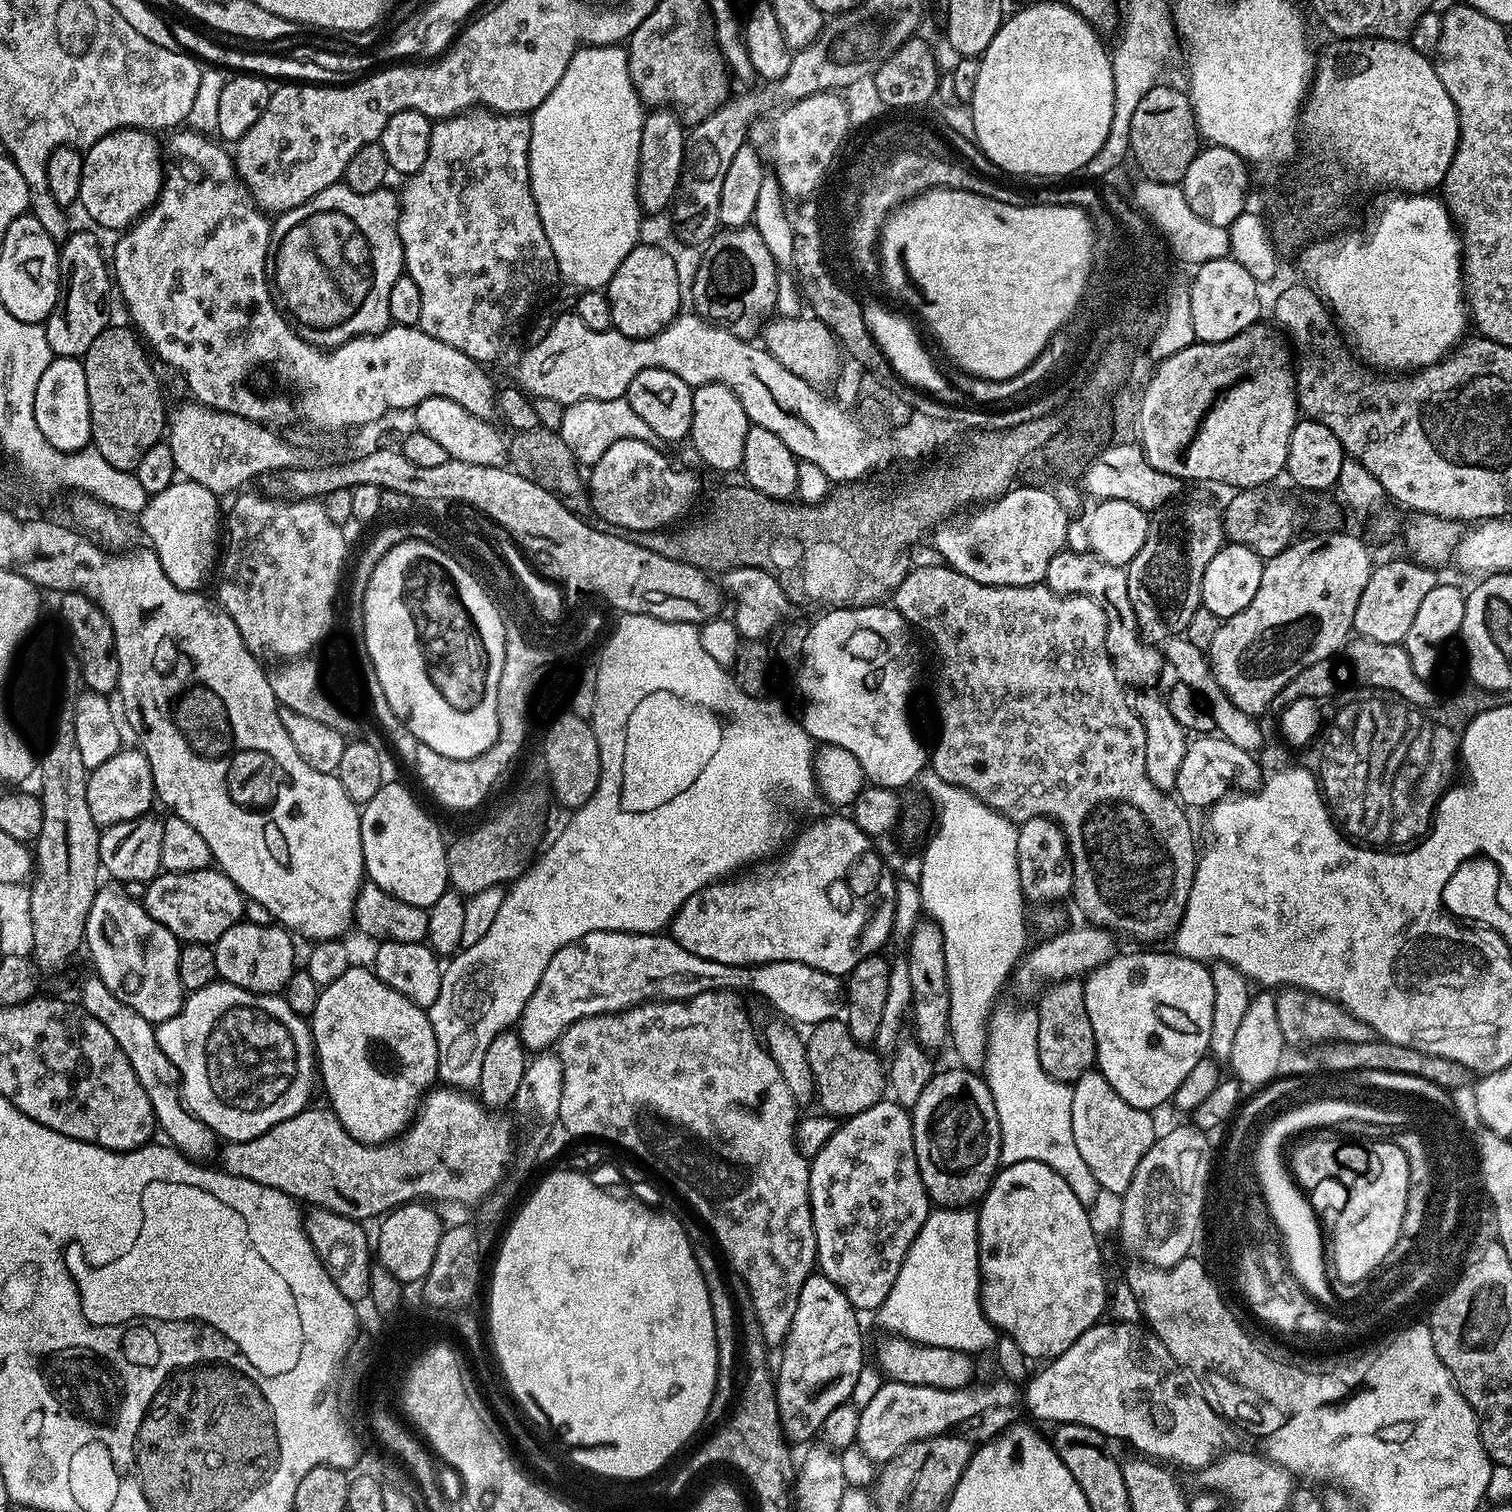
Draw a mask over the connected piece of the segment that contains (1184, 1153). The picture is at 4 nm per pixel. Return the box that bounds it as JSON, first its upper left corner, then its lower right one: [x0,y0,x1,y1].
[1120,1126,1213,1268]

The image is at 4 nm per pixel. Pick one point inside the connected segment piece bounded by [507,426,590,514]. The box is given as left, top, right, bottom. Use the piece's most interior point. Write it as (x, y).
(539, 454)

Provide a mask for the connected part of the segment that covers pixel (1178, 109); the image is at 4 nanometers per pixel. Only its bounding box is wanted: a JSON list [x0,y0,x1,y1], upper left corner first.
[1130,82,1202,183]

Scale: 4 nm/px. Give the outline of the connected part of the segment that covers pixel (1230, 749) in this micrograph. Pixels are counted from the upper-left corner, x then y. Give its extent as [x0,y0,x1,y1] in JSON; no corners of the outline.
[1175,734,1262,810]

